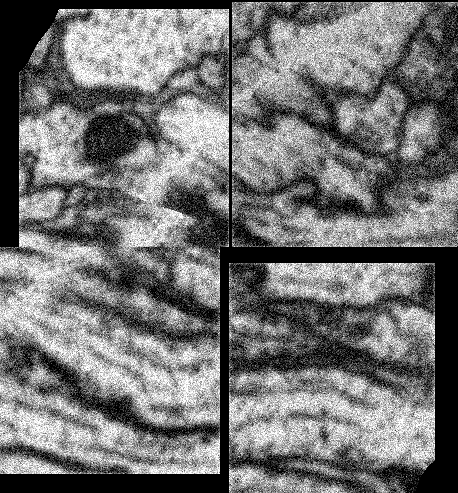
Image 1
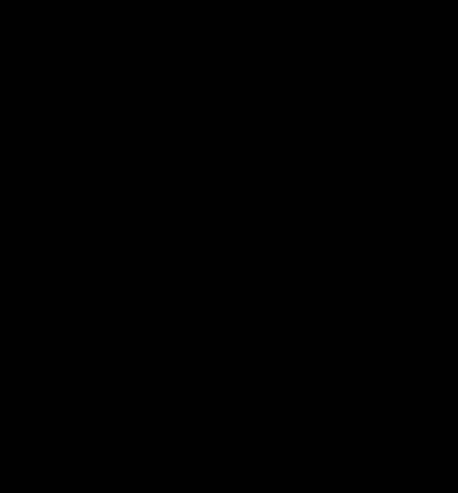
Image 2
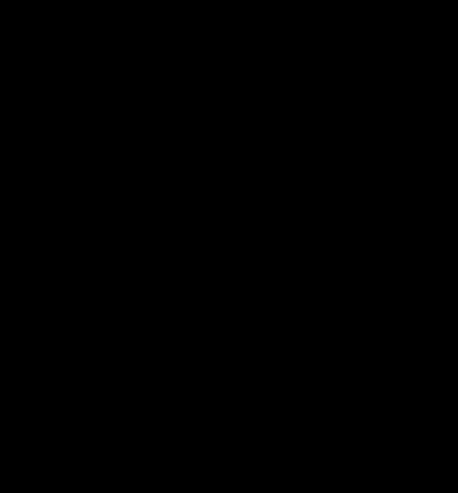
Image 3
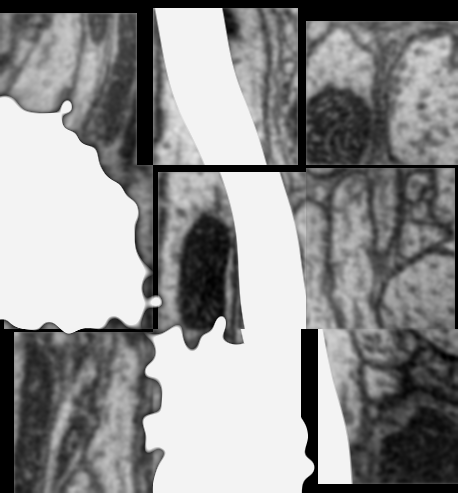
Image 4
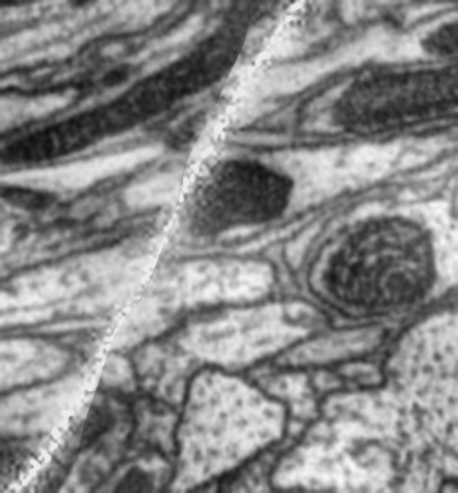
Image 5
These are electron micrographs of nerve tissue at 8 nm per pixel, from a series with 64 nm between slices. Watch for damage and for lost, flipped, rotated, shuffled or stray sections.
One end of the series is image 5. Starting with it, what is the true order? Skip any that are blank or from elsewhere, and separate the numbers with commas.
5, 4, 1

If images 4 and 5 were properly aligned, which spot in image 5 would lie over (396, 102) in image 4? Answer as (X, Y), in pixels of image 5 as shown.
(450, 316)

